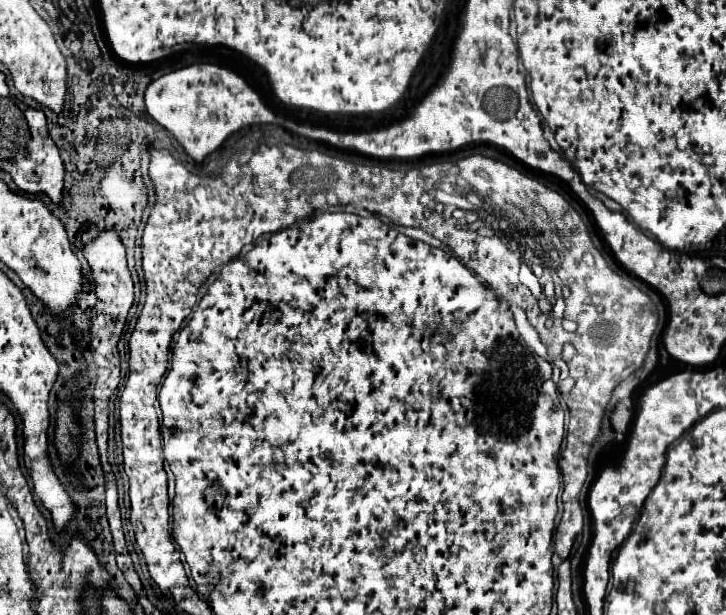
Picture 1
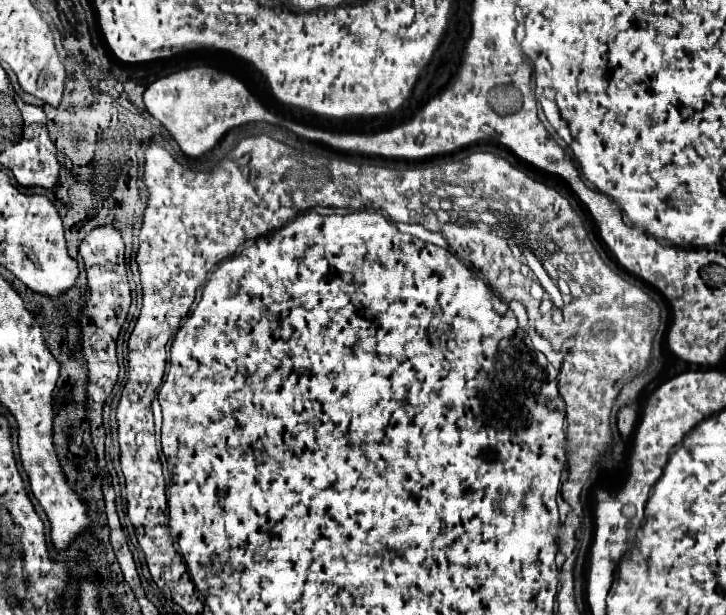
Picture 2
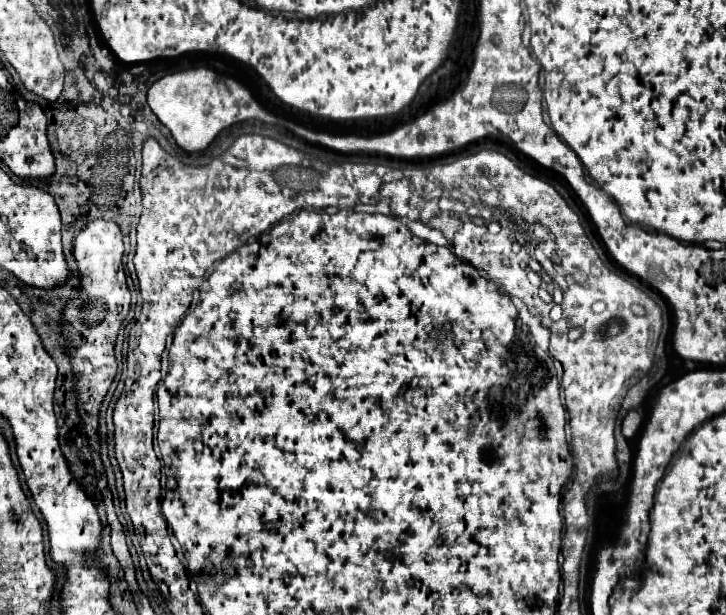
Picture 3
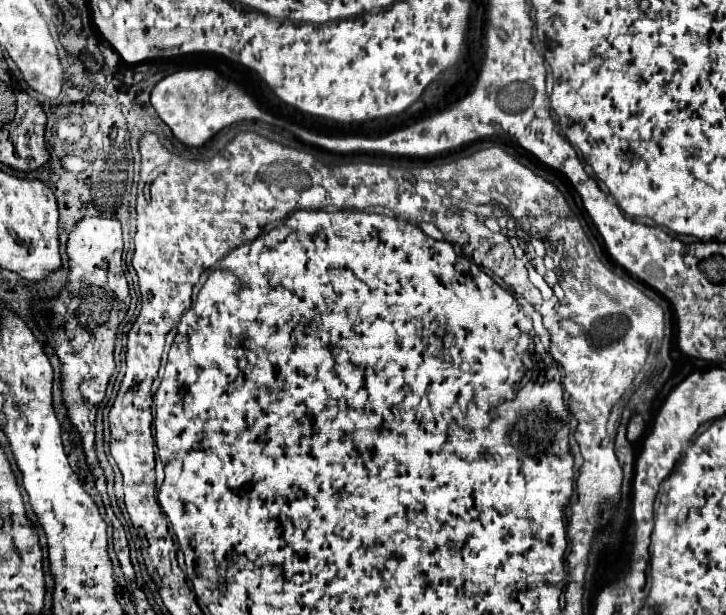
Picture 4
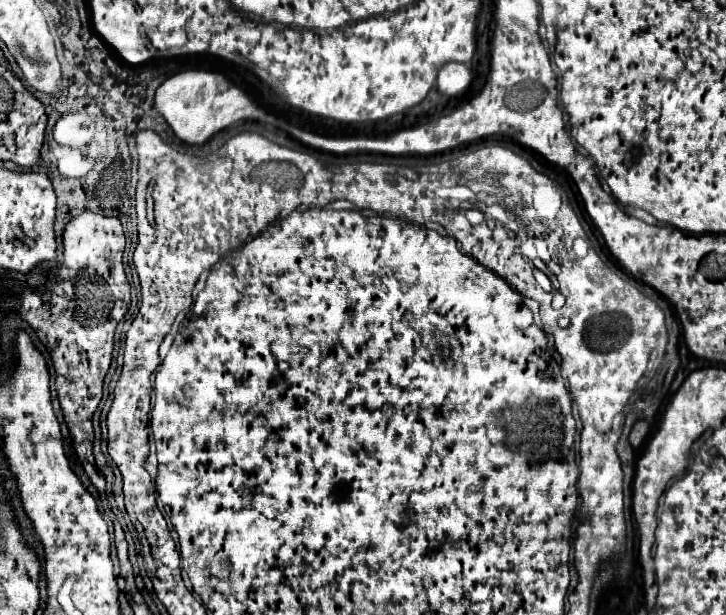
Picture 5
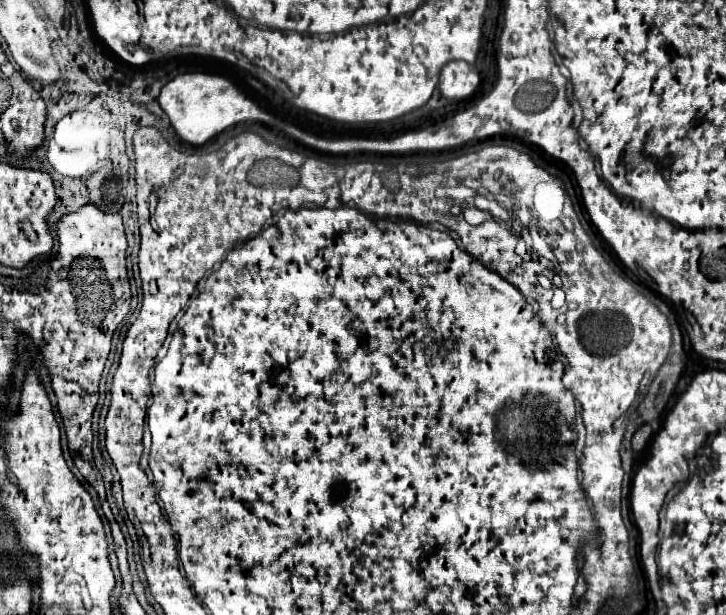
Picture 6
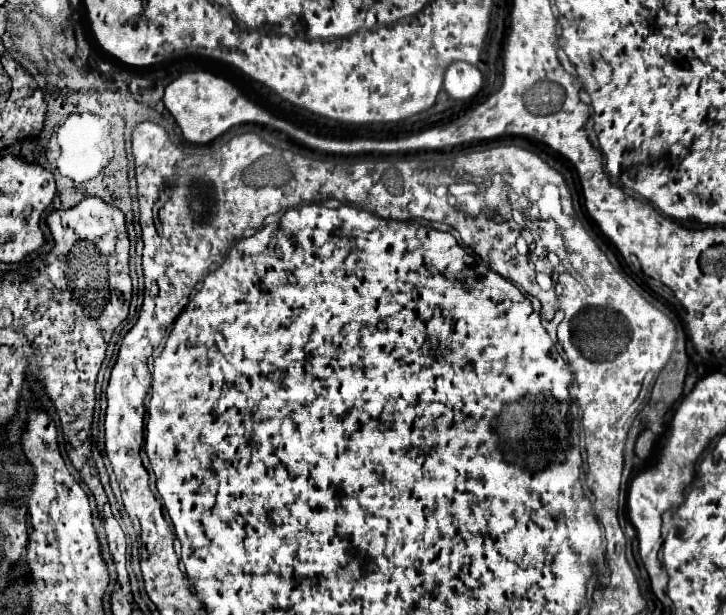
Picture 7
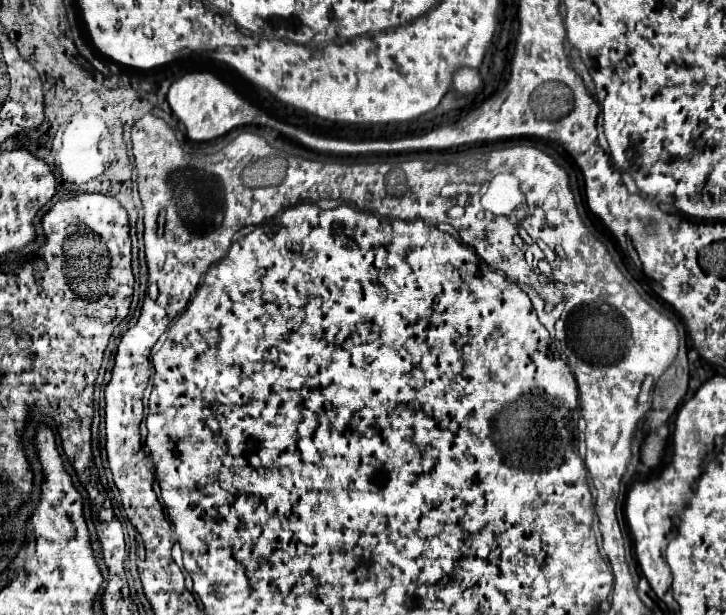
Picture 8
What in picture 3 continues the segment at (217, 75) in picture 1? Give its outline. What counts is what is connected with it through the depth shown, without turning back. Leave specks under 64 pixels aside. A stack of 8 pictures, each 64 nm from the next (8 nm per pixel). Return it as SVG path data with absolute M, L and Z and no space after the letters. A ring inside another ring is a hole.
M204 66L166 74L158 82L154 82L148 90L148 106L172 132L176 144L188 152L204 150L220 130L236 122L254 118L262 122L274 120L274 116L256 102L256 97L242 82Z

